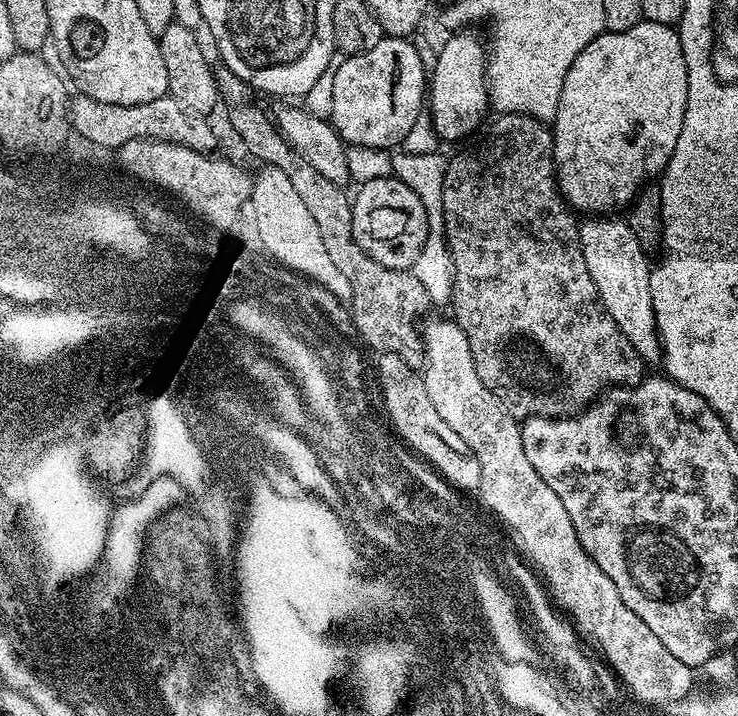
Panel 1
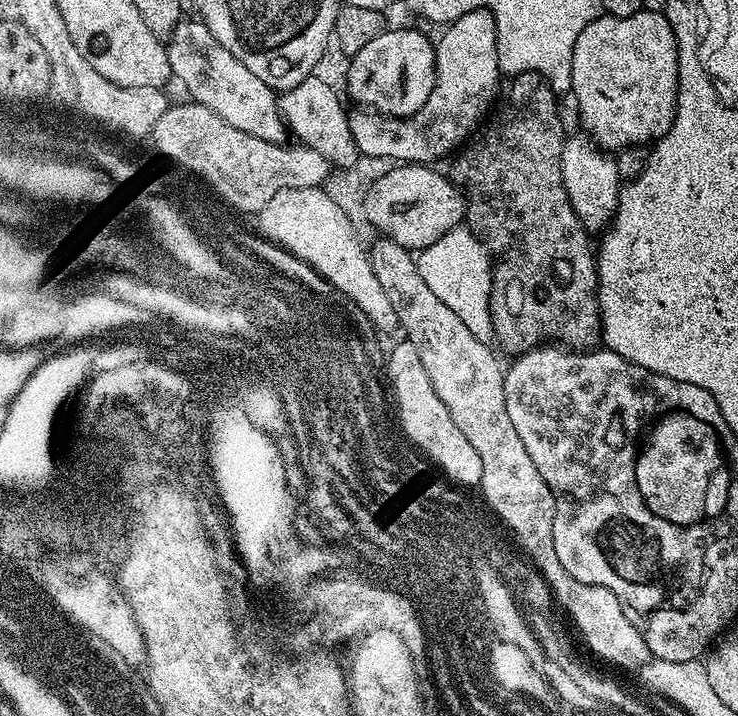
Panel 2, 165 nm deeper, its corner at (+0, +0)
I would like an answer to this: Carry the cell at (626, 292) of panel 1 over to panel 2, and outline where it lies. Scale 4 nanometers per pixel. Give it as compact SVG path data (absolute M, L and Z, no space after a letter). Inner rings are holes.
M569 135L562 146L562 182L566 186L570 206L574 206L574 214L578 214L589 233L596 234L612 223L612 217L620 205L622 181L618 174L616 156L601 148L591 136L579 135Z

